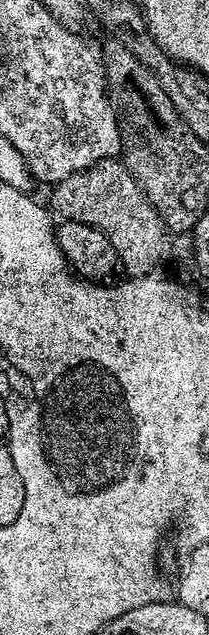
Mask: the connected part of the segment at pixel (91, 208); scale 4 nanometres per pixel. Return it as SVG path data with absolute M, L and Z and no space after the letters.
M117 158L105 159L80 173L72 173L72 177L64 177L49 191L49 210L55 216L58 214L59 220L80 221L92 225L92 229L100 229L112 241L112 249L116 249L121 270L126 270L127 276L152 275L161 268L158 266L170 251L171 236L125 163Z

